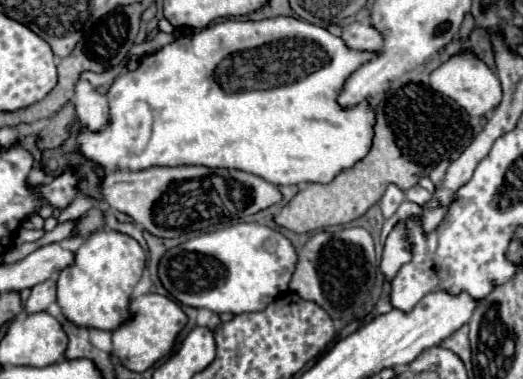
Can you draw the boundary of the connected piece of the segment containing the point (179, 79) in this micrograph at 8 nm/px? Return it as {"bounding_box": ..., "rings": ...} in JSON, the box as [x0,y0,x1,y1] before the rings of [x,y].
{"bounding_box":[76,17,374,185],"rings":[[[272,17],[262,21],[224,21],[210,25],[198,33],[182,35],[174,39],[172,43],[164,45],[162,49],[144,55],[140,59],[138,69],[128,71],[112,81],[108,87],[108,101],[110,101],[110,121],[106,129],[102,131],[90,131],[86,127],[80,127],[76,135],[76,153],[86,157],[88,161],[100,165],[104,171],[108,169],[122,169],[122,171],[138,171],[148,169],[154,165],[164,167],[180,167],[180,165],[204,165],[204,167],[224,167],[224,169],[240,169],[246,173],[254,173],[274,185],[298,185],[298,183],[330,183],[342,169],[352,167],[356,161],[360,161],[372,145],[372,129],[374,129],[374,111],[368,105],[368,101],[358,103],[352,109],[344,109],[338,105],[336,97],[342,91],[344,81],[350,73],[354,73],[362,63],[370,61],[374,53],[354,51],[344,45],[340,37],[334,37],[324,27],[310,25],[306,21],[300,21],[296,17]]]}

